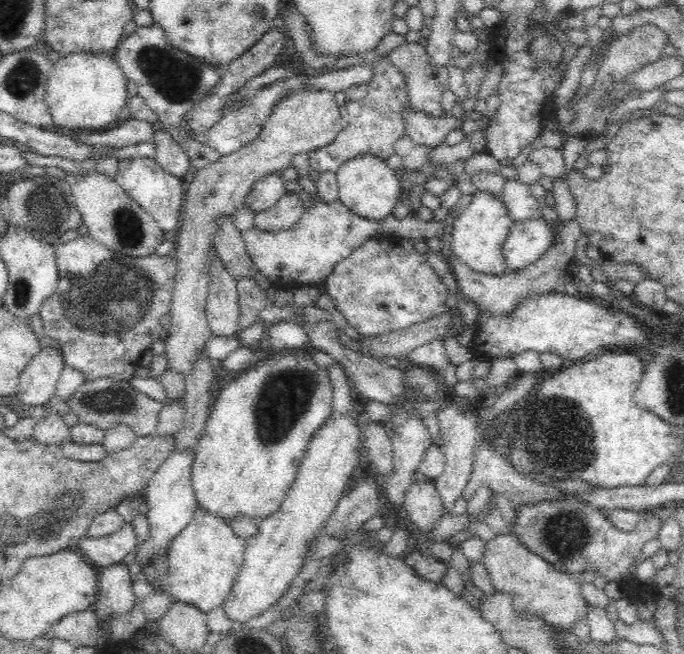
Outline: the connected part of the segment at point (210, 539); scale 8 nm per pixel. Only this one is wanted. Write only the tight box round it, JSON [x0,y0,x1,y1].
[165,507,246,615]

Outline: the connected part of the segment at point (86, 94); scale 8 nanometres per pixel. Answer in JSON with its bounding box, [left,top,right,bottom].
[44,52,128,134]

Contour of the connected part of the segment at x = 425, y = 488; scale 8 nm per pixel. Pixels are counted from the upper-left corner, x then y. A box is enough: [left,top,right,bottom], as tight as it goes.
[402,479,441,530]

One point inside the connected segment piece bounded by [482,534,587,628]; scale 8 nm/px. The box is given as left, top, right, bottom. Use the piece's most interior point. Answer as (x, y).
(555, 596)

